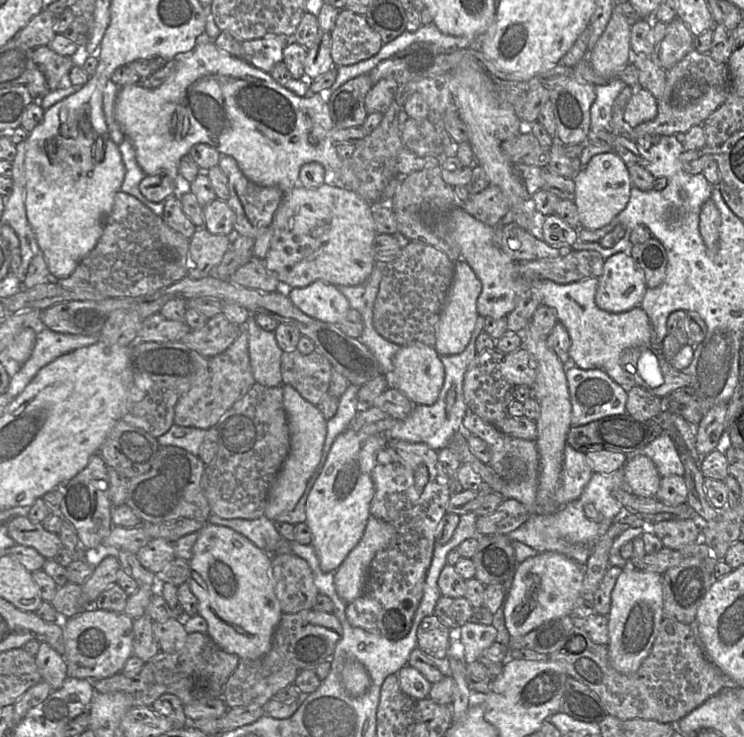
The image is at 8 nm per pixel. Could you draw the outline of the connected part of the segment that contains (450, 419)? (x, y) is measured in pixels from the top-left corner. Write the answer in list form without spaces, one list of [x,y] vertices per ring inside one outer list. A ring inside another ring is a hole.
[[[478,316],[471,339],[460,354],[440,356],[444,366],[444,382],[438,399],[432,405],[415,405],[406,419],[393,419],[392,427],[384,432],[387,436],[387,442],[395,439],[411,443],[424,443],[438,452],[447,447],[448,440],[455,432],[463,428],[463,420],[468,409],[463,394],[464,375],[476,356],[476,339],[483,331],[484,323],[485,318]]]

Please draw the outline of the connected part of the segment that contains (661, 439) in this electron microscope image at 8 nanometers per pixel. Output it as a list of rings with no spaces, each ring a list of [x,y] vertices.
[[[663,431],[652,442],[641,449],[627,453],[627,459],[644,455],[652,460],[661,477],[670,474],[684,475],[684,466],[677,445],[668,432]]]

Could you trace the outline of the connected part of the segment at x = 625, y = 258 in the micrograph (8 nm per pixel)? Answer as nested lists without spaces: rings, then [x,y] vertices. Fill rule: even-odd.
[[[618,252],[604,260],[602,274],[597,278],[595,303],[601,310],[621,313],[640,305],[647,285],[643,270],[629,253]]]

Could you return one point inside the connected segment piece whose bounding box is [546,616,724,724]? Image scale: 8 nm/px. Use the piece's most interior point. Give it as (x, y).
(675, 678)

